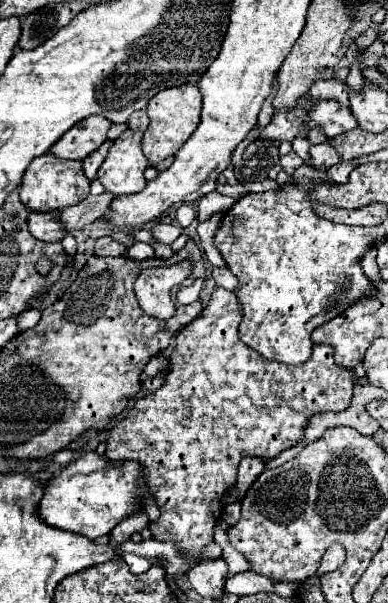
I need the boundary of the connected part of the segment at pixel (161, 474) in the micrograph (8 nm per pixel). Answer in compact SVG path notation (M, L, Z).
M214 289L204 313L192 321L190 325L186 325L182 331L176 333L176 345L168 357L168 369L166 369L166 375L164 375L164 383L158 391L150 393L150 395L144 395L142 399L138 399L134 403L134 407L130 409L130 413L110 431L108 435L108 447L106 447L106 457L116 461L126 461L126 459L132 459L132 461L138 461L146 467L146 477L148 477L148 487L158 503L158 509L160 509L160 517L158 521L152 521L148 525L148 529L152 531L154 539L158 541L172 541L186 557L188 561L192 561L192 565L196 561L200 561L200 553L202 549L206 549L206 545L214 543L214 527L224 511L224 505L222 505L222 497L226 495L228 489L232 489L236 485L236 469L238 469L238 463L244 459L244 457L258 457L262 459L264 463L272 461L274 457L278 457L282 451L298 445L302 441L302 435L304 435L304 429L306 429L306 423L318 415L318 413L326 413L326 411L334 411L334 413L340 413L344 411L348 405L350 405L350 399L352 399L352 377L350 373L340 367L336 361L334 361L334 349L330 345L314 345L314 351L312 351L312 357L302 363L302 365L296 365L296 367L290 367L290 365L282 365L282 363L274 363L274 361L266 361L262 355L258 355L254 349L246 347L240 337L238 337L238 325L242 321L242 305L238 301L238 297L230 291L224 291L224 289Z

